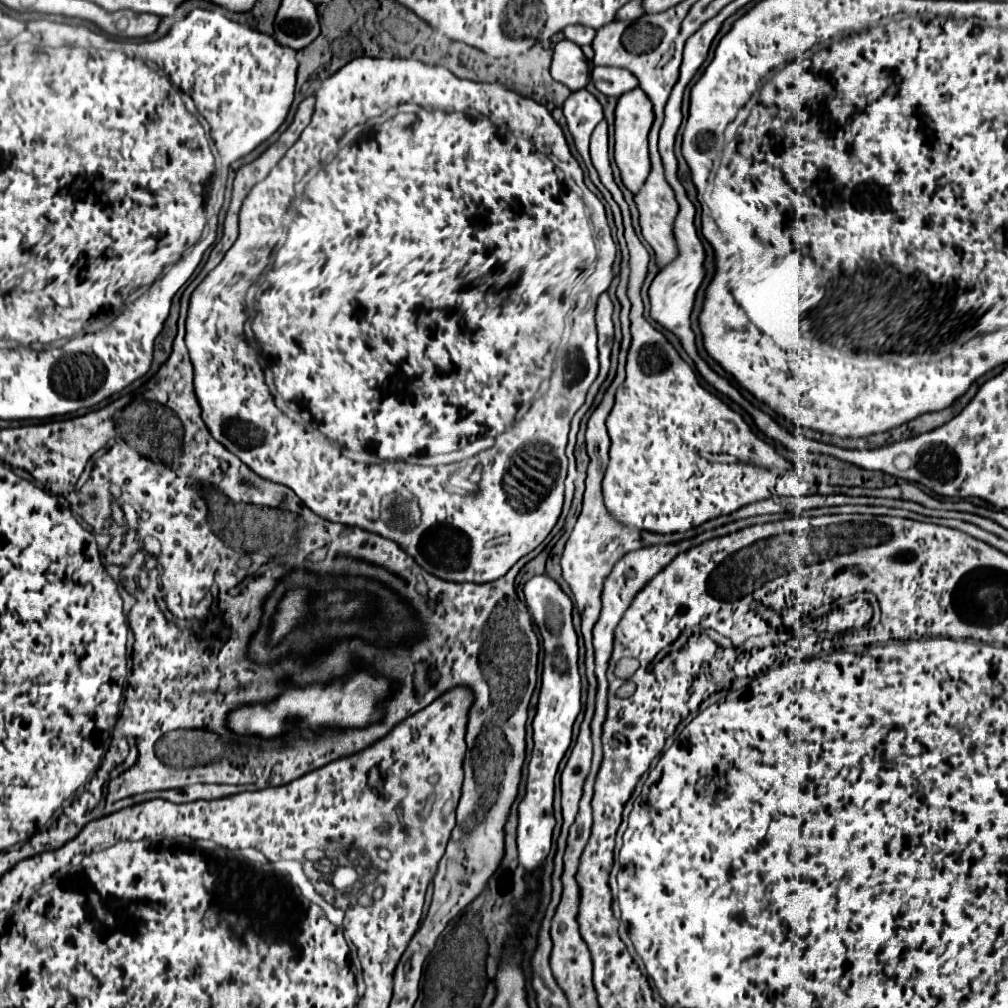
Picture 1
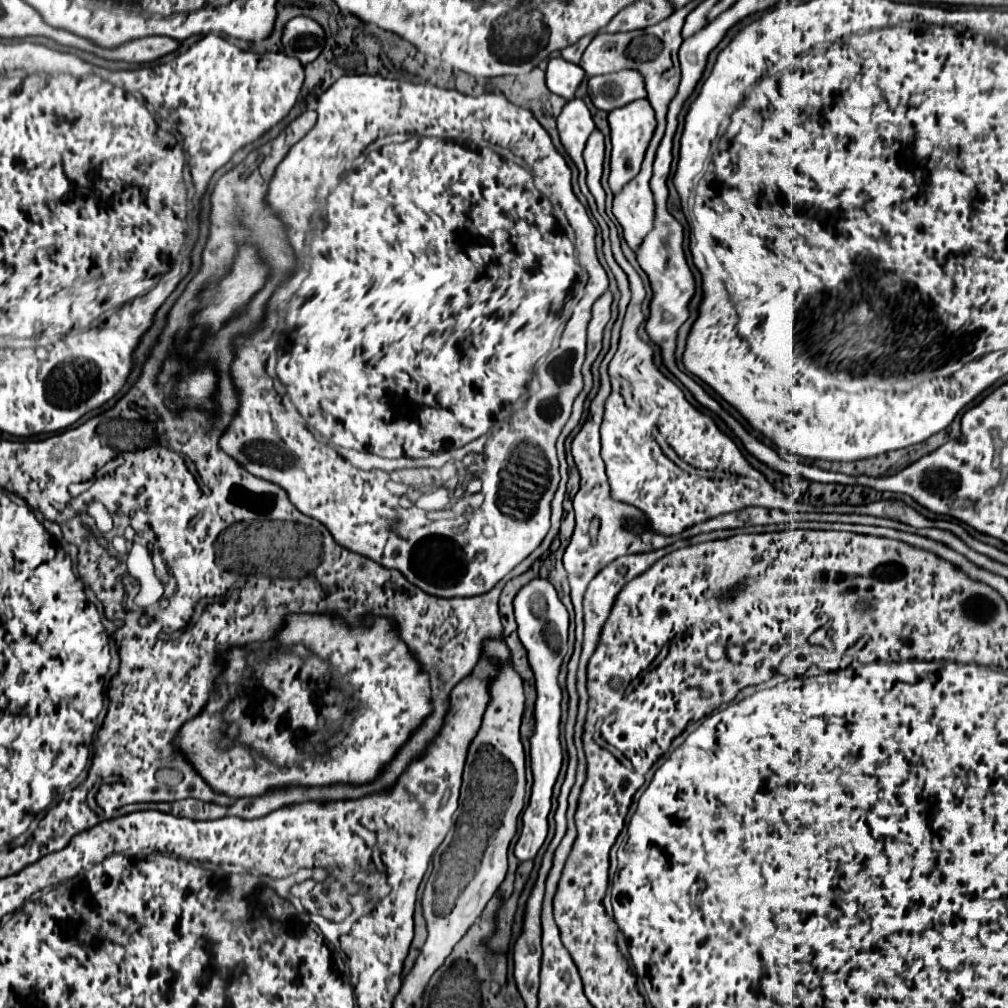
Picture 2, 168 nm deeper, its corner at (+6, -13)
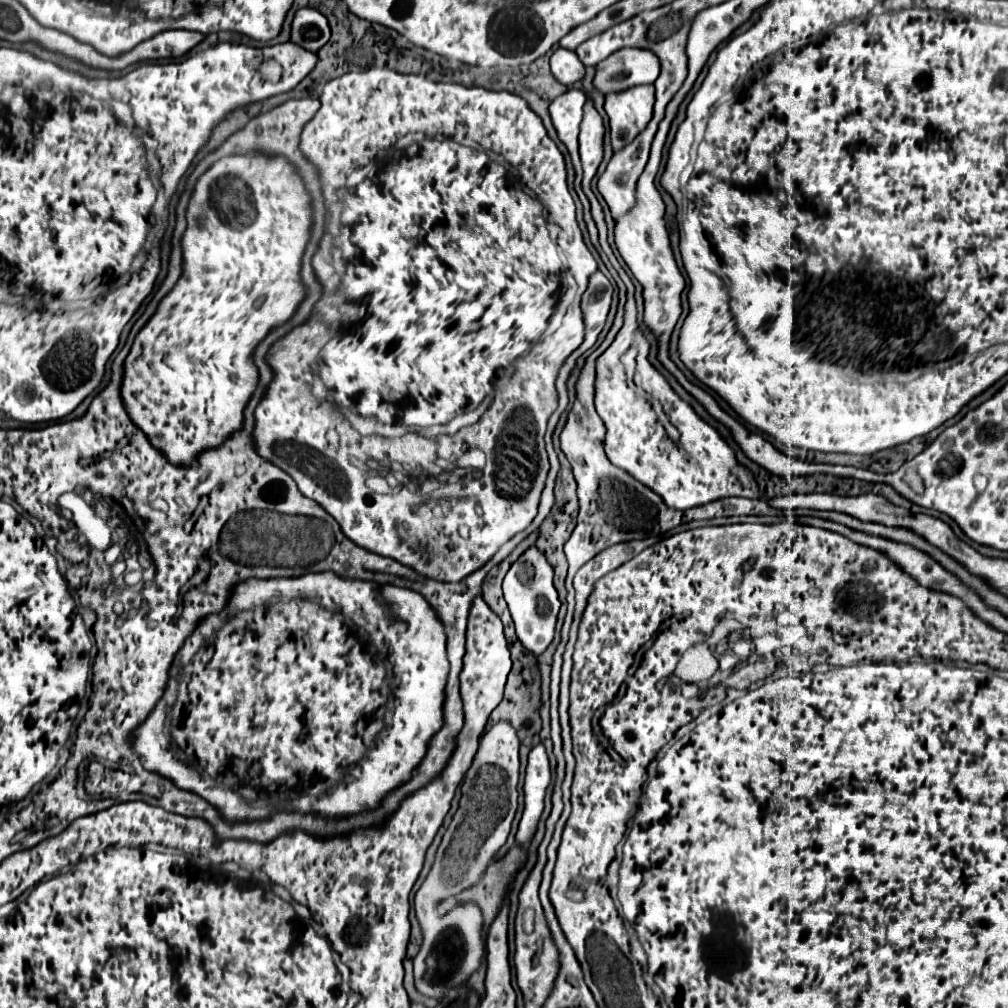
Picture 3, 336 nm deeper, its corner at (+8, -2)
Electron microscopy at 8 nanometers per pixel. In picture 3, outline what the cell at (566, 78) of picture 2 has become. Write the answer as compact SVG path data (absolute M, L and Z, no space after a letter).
M558 48L552 54L550 68L552 68L554 78L564 86L572 86L584 78L584 64L576 56L576 52L566 50L566 48Z

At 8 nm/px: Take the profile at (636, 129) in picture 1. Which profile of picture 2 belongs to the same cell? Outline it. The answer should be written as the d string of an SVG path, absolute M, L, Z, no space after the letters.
M638 99L634 103L628 103L626 107L610 111L608 123L612 131L612 159L610 159L610 179L608 181L610 181L612 193L616 195L618 191L622 191L622 187L626 187L626 183L630 183L630 179L634 179L634 175L638 175L646 147L654 135L656 119L654 119L654 111L648 99Z

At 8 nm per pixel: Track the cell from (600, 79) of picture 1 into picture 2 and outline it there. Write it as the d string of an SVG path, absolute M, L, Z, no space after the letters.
M618 71L592 77L588 81L588 89L594 107L602 111L612 111L646 97L644 81L638 71Z

